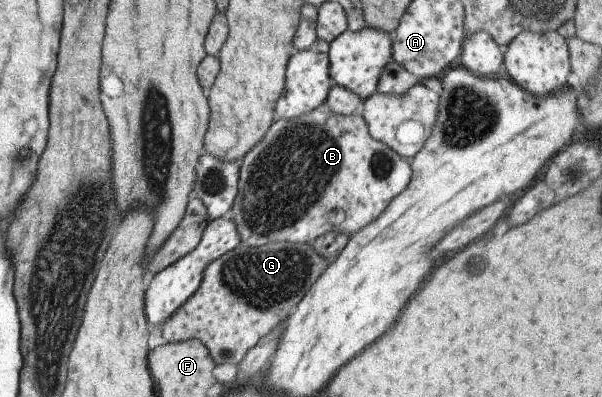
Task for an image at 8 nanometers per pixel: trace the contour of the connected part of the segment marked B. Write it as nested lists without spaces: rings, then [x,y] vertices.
[[[325,103],[319,108],[296,118],[290,120],[280,118],[273,122],[266,131],[266,134],[264,134],[264,138],[262,138],[254,148],[250,148],[250,150],[244,154],[239,167],[238,188],[234,202],[229,208],[229,216],[234,221],[236,230],[238,231],[239,244],[246,244],[246,246],[250,247],[258,247],[268,242],[310,244],[312,240],[325,232],[344,232],[347,236],[354,234],[354,232],[358,232],[360,228],[364,228],[368,222],[372,222],[372,220],[388,206],[390,199],[400,194],[400,192],[406,188],[411,175],[409,160],[396,154],[396,152],[389,146],[386,146],[384,142],[374,140],[374,138],[368,134],[368,126],[366,126],[366,122],[364,122],[364,118],[362,118],[360,112],[350,115],[332,114],[332,112],[326,108]]]

